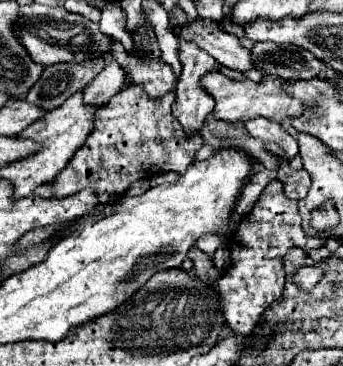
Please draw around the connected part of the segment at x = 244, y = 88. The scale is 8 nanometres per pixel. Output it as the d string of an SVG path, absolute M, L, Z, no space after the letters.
M211 71L203 77L201 83L213 95L213 99L217 103L217 119L223 119L223 121L229 121L229 123L245 123L253 117L265 117L265 119L281 123L286 117L298 117L305 111L307 106L313 106L311 101L304 104L300 100L291 97L291 95L287 95L287 91L283 89L285 81L279 79L279 77L271 77L271 75L267 75L259 83L255 83L251 79L235 81L235 79L229 79L229 77L221 75L219 71Z

